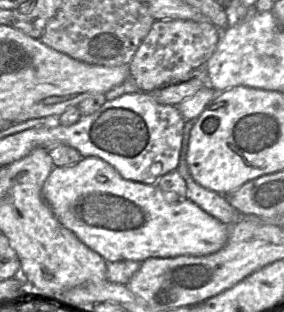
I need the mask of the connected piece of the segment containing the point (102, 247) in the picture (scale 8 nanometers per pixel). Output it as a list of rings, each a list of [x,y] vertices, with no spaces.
[[[85,157],[70,166],[54,167],[42,187],[42,196],[58,221],[107,262],[144,262],[149,258],[181,255],[206,256],[219,251],[229,238],[229,226],[189,199],[170,203],[157,184],[124,179],[114,167],[97,157]]]

